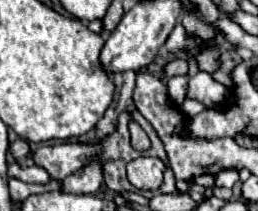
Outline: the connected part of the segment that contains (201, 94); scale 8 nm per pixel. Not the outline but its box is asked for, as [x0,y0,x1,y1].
[187,71,229,109]

